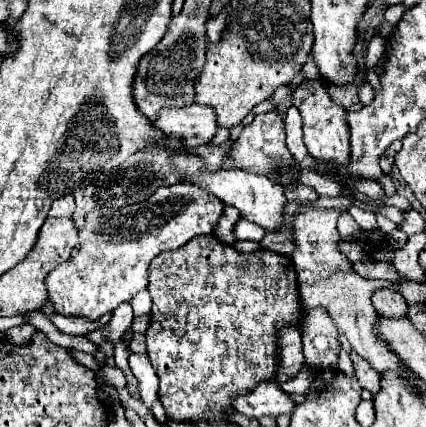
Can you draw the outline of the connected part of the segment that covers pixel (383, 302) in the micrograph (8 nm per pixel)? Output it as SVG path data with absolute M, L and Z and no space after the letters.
M376 290L372 294L372 302L374 302L374 308L378 312L384 312L384 316L408 316L408 308L410 304L406 302L406 298L400 294L400 292L392 292L392 290Z

